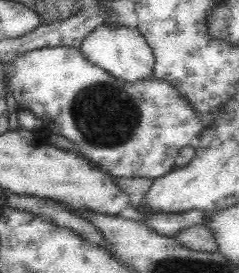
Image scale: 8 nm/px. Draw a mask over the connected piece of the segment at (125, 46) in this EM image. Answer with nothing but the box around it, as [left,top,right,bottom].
[78,24,155,83]

